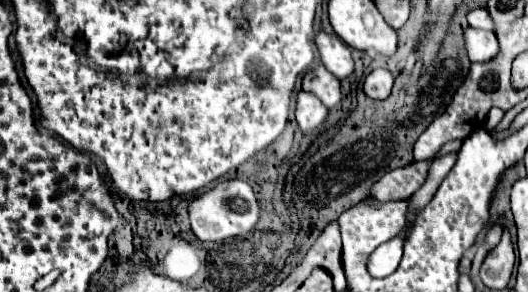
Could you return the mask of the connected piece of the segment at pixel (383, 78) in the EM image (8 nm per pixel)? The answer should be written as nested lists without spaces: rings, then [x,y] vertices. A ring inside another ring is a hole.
[[[375,69],[365,77],[363,91],[371,99],[387,99],[393,87],[393,79],[393,73],[389,73],[387,69]]]

